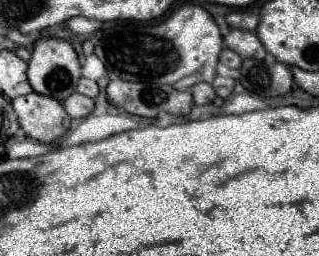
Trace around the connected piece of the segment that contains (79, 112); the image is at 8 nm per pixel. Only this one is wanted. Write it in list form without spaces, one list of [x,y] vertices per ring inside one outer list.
[[[73,92],[73,96],[69,96],[69,98],[63,102],[63,106],[65,106],[65,110],[67,110],[67,114],[69,114],[71,118],[85,118],[85,116],[89,116],[89,114],[93,112],[95,102],[93,102],[93,98],[89,98],[89,96],[83,96],[83,94],[79,94],[79,92]]]

